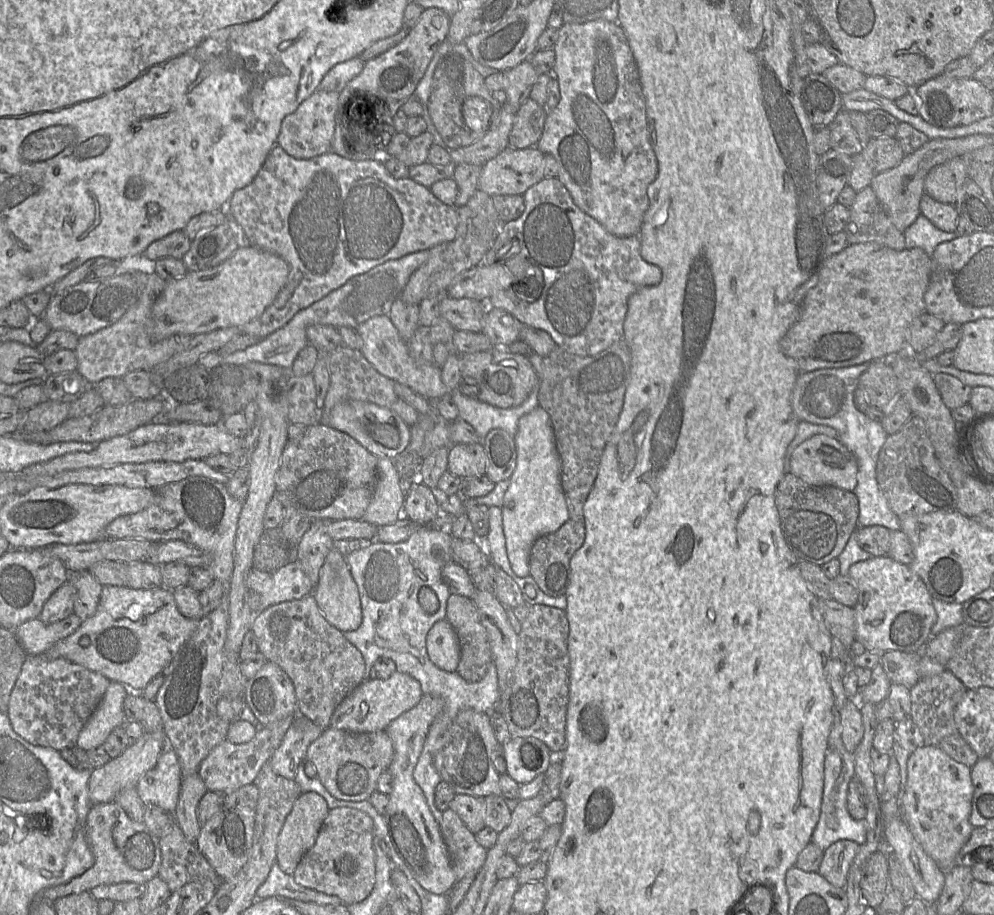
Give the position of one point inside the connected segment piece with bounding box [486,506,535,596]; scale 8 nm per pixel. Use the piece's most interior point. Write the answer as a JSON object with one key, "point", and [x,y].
{"point":[495,547]}

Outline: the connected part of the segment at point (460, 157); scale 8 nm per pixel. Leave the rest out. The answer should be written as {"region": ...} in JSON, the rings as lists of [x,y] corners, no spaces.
{"region":[[[506,104],[487,134],[479,141],[458,149],[449,150],[452,165],[473,164],[483,166],[509,146],[509,134],[512,130],[516,111]]]}

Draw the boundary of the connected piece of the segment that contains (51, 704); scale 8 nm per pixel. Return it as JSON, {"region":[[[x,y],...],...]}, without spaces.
{"region":[[[27,656],[10,695],[7,715],[11,726],[33,745],[72,749],[110,683],[104,675],[64,658]]]}

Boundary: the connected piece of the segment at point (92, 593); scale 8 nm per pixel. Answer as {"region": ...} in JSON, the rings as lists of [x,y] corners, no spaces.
{"region":[[[90,571],[71,573],[68,581],[72,581],[76,588],[74,613],[85,621],[96,613],[103,586]]]}

